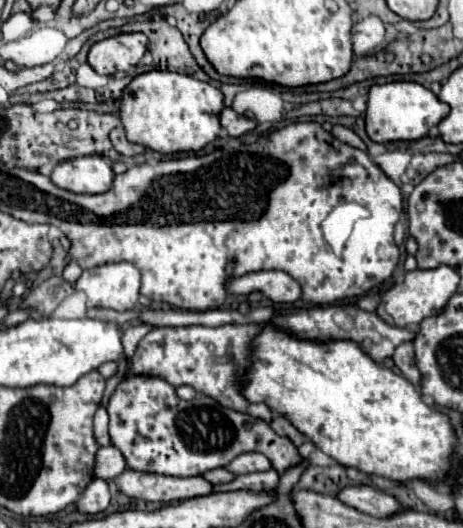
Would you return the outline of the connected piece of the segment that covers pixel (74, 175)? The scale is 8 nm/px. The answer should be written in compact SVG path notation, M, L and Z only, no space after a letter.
M79 156L59 162L51 172L51 182L75 194L101 194L111 188L111 162L103 156Z

